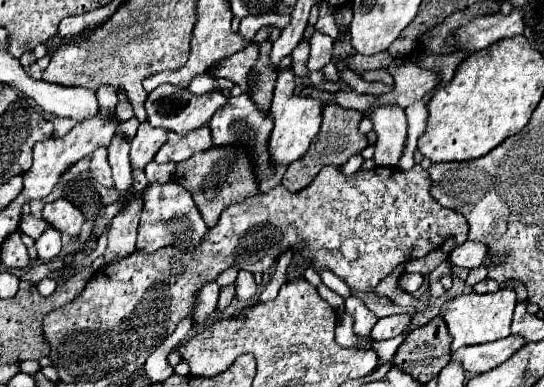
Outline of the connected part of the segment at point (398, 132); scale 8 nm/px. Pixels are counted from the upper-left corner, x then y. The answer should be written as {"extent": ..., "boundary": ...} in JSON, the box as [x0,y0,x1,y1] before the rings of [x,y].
{"extent":[366,106,408,168],"boundary":[[[380,106],[366,112],[374,122],[374,130],[378,134],[378,148],[374,150],[374,164],[394,168],[406,146],[408,122],[406,114],[398,106]]]}

